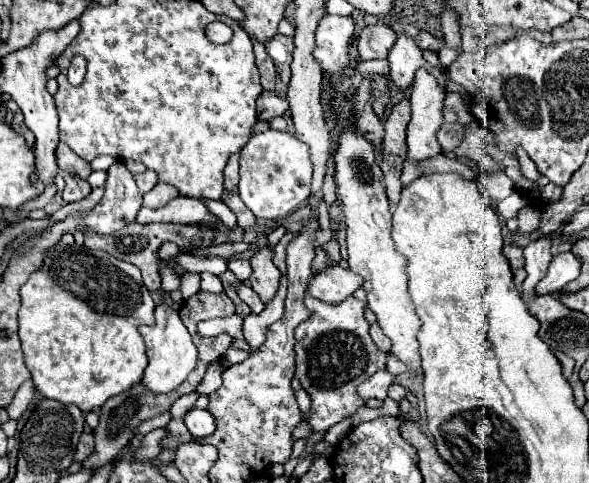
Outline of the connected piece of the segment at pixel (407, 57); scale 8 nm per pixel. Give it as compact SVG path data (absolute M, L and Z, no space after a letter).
M397 33L397 41L391 47L387 59L391 63L389 79L399 89L407 89L413 83L415 71L425 65L425 59L421 57L421 49L417 47L415 39L407 37L405 33Z

